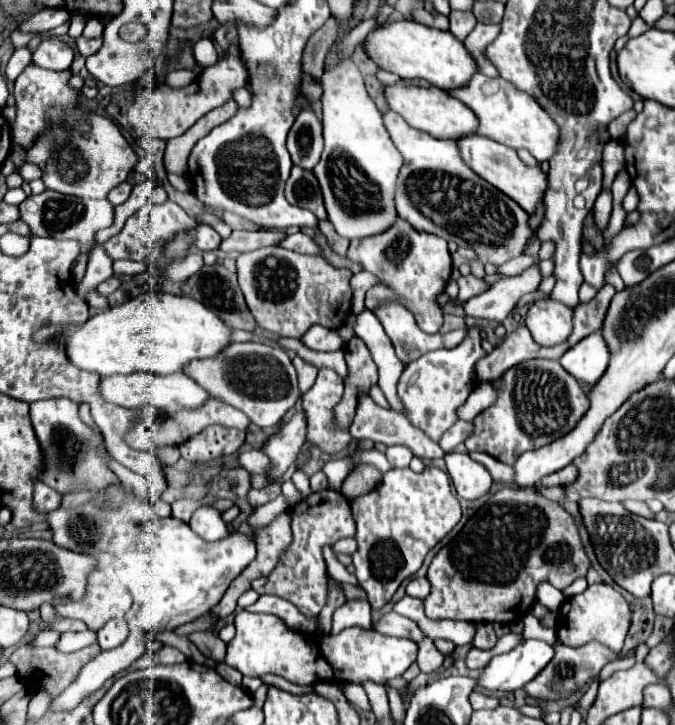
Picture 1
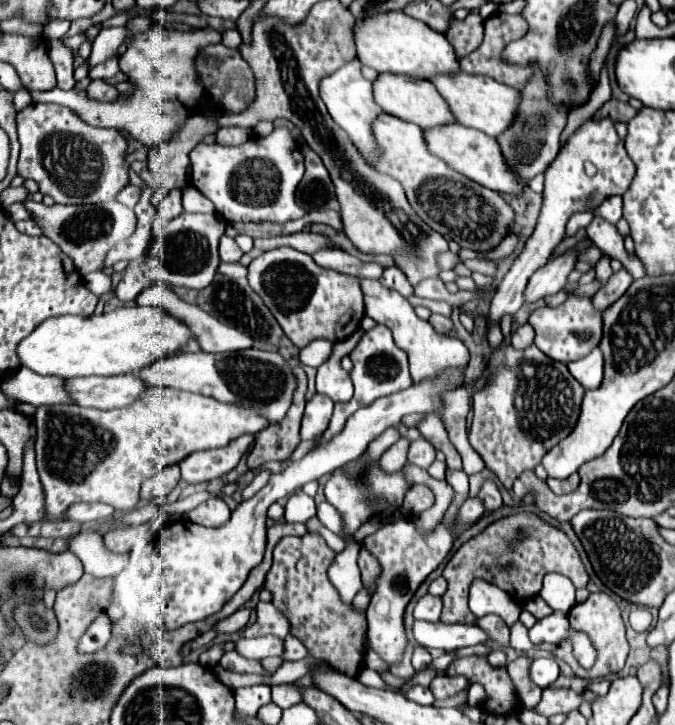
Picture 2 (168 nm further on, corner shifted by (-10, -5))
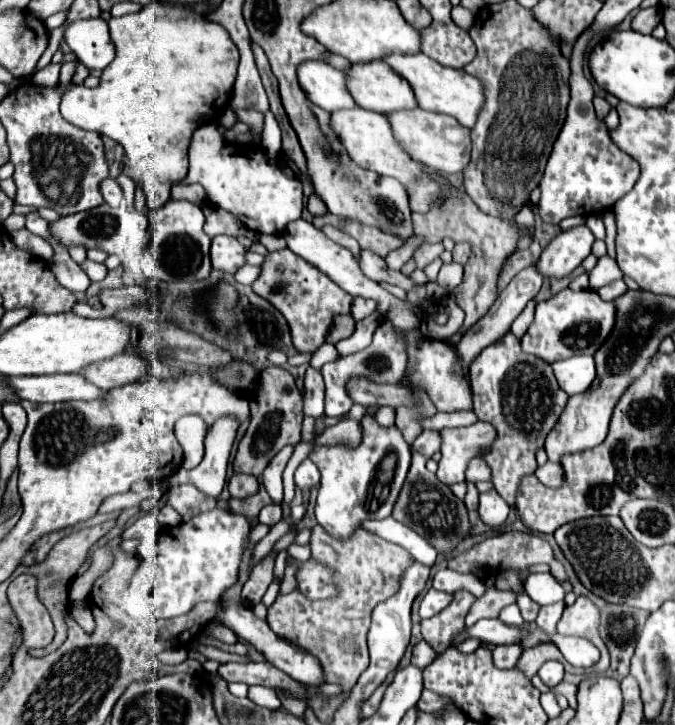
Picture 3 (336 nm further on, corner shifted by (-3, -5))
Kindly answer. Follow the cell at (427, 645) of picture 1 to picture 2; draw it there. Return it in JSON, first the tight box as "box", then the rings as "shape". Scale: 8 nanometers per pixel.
{"box":[430,673,466,699],"shape":[[[438,673],[432,683],[430,683],[430,691],[434,693],[436,699],[446,699],[456,695],[458,691],[462,691],[466,687],[466,677],[462,675],[454,675],[450,677],[448,673]]]}

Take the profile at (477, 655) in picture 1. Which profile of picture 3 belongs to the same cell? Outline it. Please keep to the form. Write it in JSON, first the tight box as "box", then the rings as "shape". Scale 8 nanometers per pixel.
{"box":[493,645,523,669],"shape":[[[497,645],[493,647],[493,661],[499,669],[511,669],[517,665],[523,653],[521,645]]]}

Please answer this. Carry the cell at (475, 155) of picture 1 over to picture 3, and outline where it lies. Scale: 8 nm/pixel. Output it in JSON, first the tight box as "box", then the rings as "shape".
{"box":[387,107,471,175],"shape":[[[417,107],[417,109],[389,113],[387,119],[391,123],[391,129],[395,131],[395,139],[399,141],[399,145],[403,145],[403,149],[407,149],[411,159],[421,161],[429,169],[439,171],[443,175],[461,173],[467,167],[469,155],[471,155],[469,129],[459,125],[459,121],[455,121],[453,117],[443,113],[423,111]]]}

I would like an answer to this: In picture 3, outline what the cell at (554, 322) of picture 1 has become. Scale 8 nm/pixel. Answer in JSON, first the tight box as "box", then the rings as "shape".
{"box":[521,289,615,363],"shape":[[[563,289],[551,299],[537,303],[535,319],[529,325],[527,333],[521,337],[521,349],[547,363],[555,363],[573,355],[595,355],[599,345],[603,345],[603,341],[607,339],[607,333],[611,333],[611,325],[615,325],[613,303],[603,301],[591,289]]]}

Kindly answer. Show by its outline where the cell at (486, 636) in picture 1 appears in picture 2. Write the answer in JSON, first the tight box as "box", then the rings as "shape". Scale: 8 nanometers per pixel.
{"box":[478,615,510,647],"shape":[[[486,615],[478,619],[478,627],[488,633],[488,639],[498,647],[510,645],[510,629],[498,615]]]}

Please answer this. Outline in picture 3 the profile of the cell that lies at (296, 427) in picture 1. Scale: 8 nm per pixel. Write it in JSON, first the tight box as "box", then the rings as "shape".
{"box":[305,365,325,419],"shape":[[[311,365],[307,367],[305,373],[305,415],[311,415],[315,419],[319,419],[323,415],[323,399],[325,399],[325,385],[323,385],[323,375],[319,373],[319,369],[313,369]]]}

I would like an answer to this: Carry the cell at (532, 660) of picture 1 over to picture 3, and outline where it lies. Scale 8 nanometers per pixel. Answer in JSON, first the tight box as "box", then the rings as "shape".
{"box":[539,661,565,687],"shape":[[[547,661],[547,663],[539,669],[541,681],[543,681],[545,685],[549,685],[549,687],[561,683],[561,681],[563,681],[563,675],[565,675],[565,669],[563,669],[563,665],[561,665],[559,661]]]}

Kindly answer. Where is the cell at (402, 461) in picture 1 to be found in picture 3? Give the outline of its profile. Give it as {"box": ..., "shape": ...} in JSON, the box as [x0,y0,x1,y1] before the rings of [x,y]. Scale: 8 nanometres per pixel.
{"box":[413,429,441,457],"shape":[[[425,429],[413,443],[425,457],[431,457],[435,451],[439,451],[441,447],[441,437],[439,437],[439,431],[433,431],[433,429]]]}

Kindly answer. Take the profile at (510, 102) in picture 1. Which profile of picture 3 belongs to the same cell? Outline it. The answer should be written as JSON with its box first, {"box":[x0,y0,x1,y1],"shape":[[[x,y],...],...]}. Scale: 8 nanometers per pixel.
{"box":[383,53,483,127],"shape":[[[423,53],[391,55],[391,57],[383,57],[383,61],[387,65],[391,65],[391,69],[395,69],[399,75],[403,75],[403,79],[411,85],[411,89],[415,91],[417,105],[421,109],[451,115],[463,127],[473,127],[475,125],[477,113],[483,105],[483,87],[475,77],[471,77],[463,69],[451,69],[451,67],[439,65],[439,61],[433,61],[431,57],[427,57]]]}

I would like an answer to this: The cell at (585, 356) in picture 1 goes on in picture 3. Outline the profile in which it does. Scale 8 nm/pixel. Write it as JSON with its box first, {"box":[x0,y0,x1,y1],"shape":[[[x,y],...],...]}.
{"box":[551,355,595,395],"shape":[[[589,355],[555,361],[551,367],[553,367],[555,379],[559,381],[559,387],[567,395],[577,395],[587,391],[595,379],[595,361]]]}

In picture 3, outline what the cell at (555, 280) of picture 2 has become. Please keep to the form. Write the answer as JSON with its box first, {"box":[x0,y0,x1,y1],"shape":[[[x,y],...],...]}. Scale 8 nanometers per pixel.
{"box":[537,225,595,279],"shape":[[[579,225],[559,233],[541,253],[541,259],[537,263],[539,271],[545,277],[557,277],[557,279],[569,275],[591,253],[593,241],[595,237],[587,229],[587,225]]]}

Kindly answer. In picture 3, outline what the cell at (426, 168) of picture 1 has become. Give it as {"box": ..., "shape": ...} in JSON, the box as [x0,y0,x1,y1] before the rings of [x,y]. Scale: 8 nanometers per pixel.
{"box":[331,107,447,211],"shape":[[[361,107],[355,109],[341,109],[331,113],[331,127],[335,129],[335,135],[343,141],[343,147],[347,149],[351,161],[357,161],[359,167],[363,169],[371,169],[379,175],[389,175],[395,177],[397,181],[401,181],[409,193],[409,203],[411,209],[415,211],[427,211],[429,205],[435,201],[439,191],[447,191],[441,189],[435,181],[431,181],[425,173],[425,169],[413,161],[411,157],[407,157],[407,153],[399,147],[399,143],[393,139],[391,133],[391,125],[387,121],[385,115],[375,113],[375,111],[367,111]]]}

